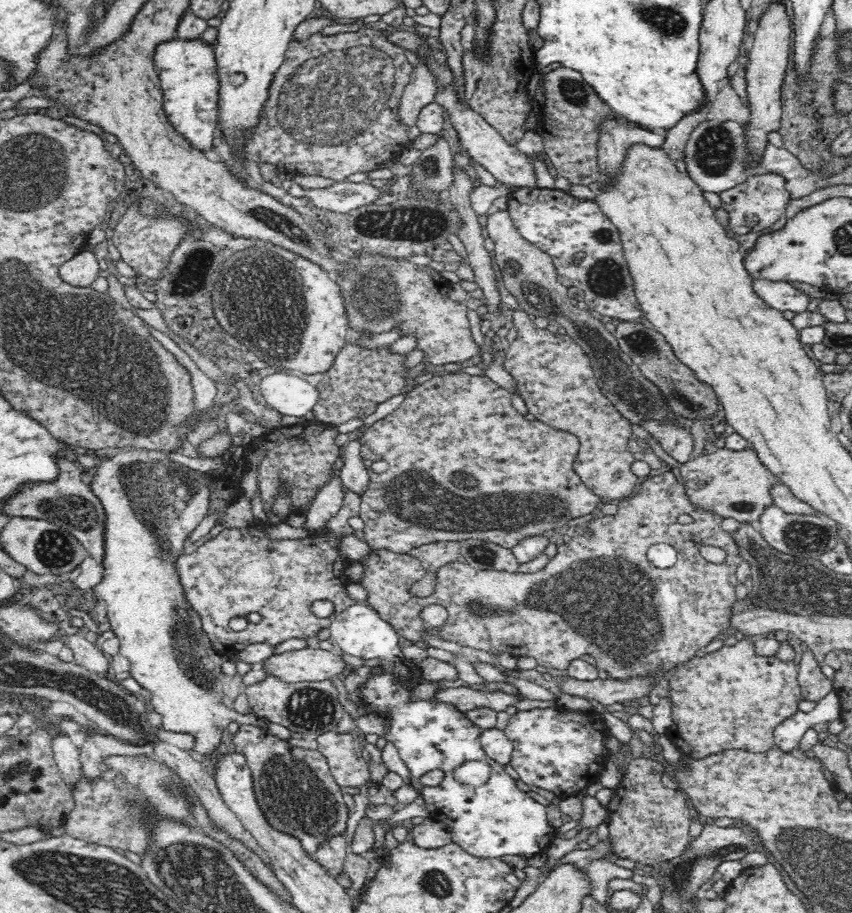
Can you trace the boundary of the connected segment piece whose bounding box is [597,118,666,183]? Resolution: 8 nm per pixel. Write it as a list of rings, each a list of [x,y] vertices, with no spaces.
[[[606,119],[598,129],[597,162],[607,183],[621,170],[626,149],[636,143],[644,143],[650,147],[662,146],[666,136],[655,134],[642,127],[630,127],[624,119]]]

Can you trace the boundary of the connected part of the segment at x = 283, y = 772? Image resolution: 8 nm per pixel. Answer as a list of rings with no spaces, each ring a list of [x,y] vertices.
[[[252,725],[240,727],[233,735],[233,742],[236,753],[246,758],[252,771],[255,797],[266,814],[266,821],[274,829],[297,838],[302,848],[312,855],[328,838],[346,831],[348,807],[327,759],[318,750],[296,748],[286,739],[279,739],[266,729]]]

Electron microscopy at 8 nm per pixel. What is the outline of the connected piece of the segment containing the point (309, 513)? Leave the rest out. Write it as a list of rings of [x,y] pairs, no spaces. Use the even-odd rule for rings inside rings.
[[[334,477],[316,494],[305,513],[304,529],[308,534],[322,531],[327,522],[342,508],[344,490],[341,478]]]

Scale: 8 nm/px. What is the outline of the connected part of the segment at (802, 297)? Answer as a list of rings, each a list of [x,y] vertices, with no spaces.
[[[766,279],[753,280],[754,292],[768,305],[780,312],[791,310],[800,313],[807,310],[810,297],[796,290],[788,282],[771,282]]]

